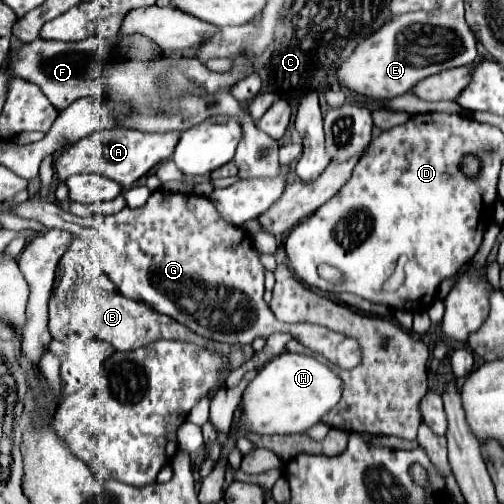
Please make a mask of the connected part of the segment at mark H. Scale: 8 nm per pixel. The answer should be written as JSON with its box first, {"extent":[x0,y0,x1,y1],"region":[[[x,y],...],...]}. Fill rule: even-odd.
{"extent":[198,351,342,503],"region":[[[284,351],[266,363],[258,375],[250,381],[244,391],[244,409],[240,417],[240,425],[232,429],[230,439],[224,447],[224,459],[214,465],[214,471],[206,481],[202,481],[198,501],[200,503],[216,503],[222,495],[226,455],[232,447],[236,447],[236,439],[246,435],[248,431],[266,433],[266,435],[286,435],[286,433],[306,433],[310,427],[322,421],[324,413],[328,413],[342,397],[342,381],[340,375],[310,355],[298,355]]]}

